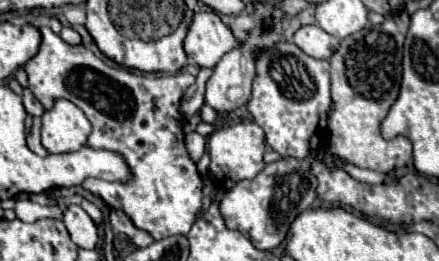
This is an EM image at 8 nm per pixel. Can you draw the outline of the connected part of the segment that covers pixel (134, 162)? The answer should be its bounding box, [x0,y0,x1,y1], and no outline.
[25,27,203,241]

